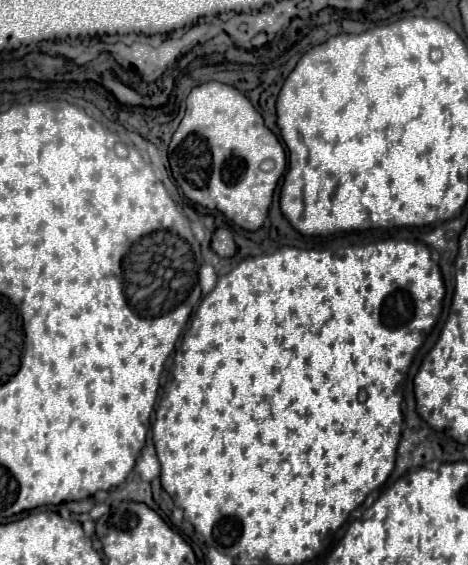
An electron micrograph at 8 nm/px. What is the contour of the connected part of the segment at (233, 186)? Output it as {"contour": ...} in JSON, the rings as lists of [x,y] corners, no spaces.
{"contour":[[[211,80],[187,96],[185,116],[169,142],[169,166],[189,200],[223,212],[245,230],[257,230],[267,218],[277,180],[285,170],[285,150],[239,90]]]}

